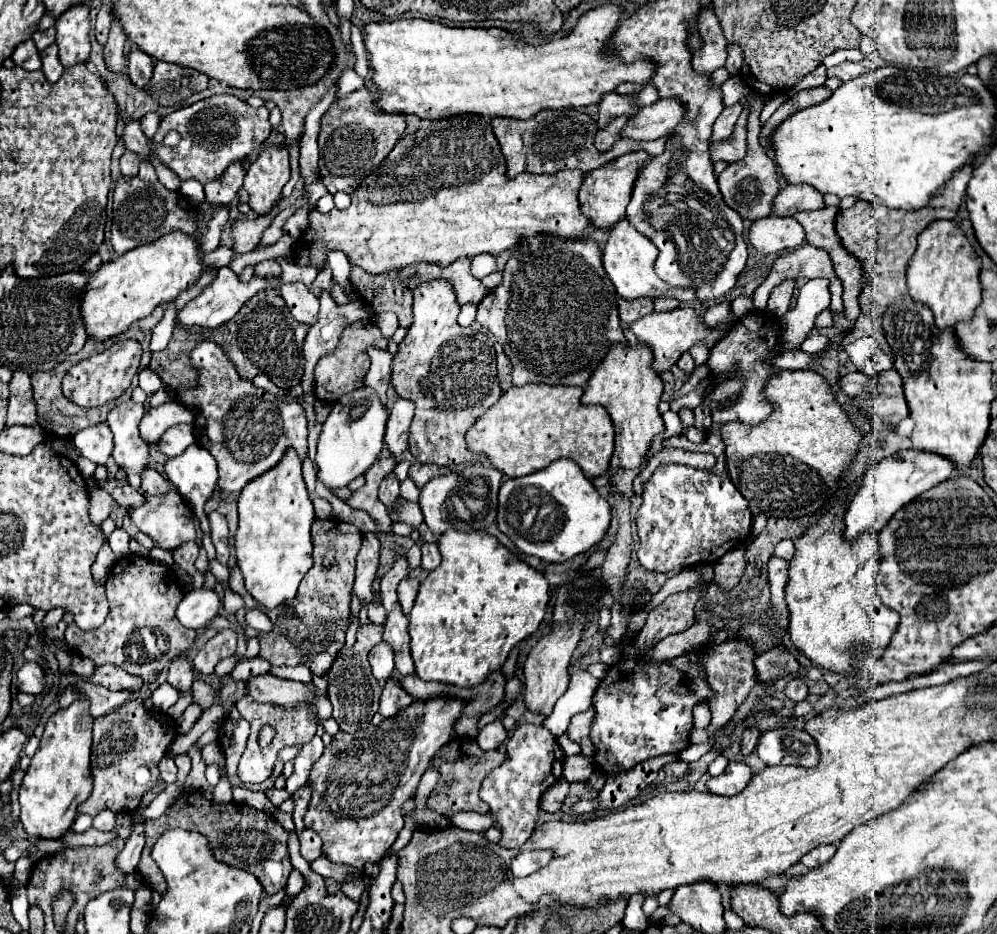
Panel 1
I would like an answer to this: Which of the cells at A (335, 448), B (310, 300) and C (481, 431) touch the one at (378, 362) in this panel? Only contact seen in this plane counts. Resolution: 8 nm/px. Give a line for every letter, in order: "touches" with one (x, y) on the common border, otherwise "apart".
A: touches (376, 392)
B: apart
C: apart

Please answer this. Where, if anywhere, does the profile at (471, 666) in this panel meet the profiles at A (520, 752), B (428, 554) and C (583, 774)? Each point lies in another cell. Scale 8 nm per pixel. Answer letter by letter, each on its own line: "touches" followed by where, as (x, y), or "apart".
A: apart
B: touches (440, 556)
C: apart

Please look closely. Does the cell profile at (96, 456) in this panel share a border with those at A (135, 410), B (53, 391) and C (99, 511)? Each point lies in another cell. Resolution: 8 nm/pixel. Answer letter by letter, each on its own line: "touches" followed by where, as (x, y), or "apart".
A: touches (112, 437)
B: touches (88, 427)
C: apart

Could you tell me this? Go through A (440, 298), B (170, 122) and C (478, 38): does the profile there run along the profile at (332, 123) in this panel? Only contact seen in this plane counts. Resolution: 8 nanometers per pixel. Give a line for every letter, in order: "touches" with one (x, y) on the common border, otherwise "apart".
A: apart
B: apart
C: touches (384, 111)

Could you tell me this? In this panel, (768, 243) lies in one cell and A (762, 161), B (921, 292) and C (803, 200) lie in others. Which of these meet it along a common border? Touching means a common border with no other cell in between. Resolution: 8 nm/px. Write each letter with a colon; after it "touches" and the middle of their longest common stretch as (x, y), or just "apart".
A: touches (761, 217)
B: apart
C: touches (782, 216)

